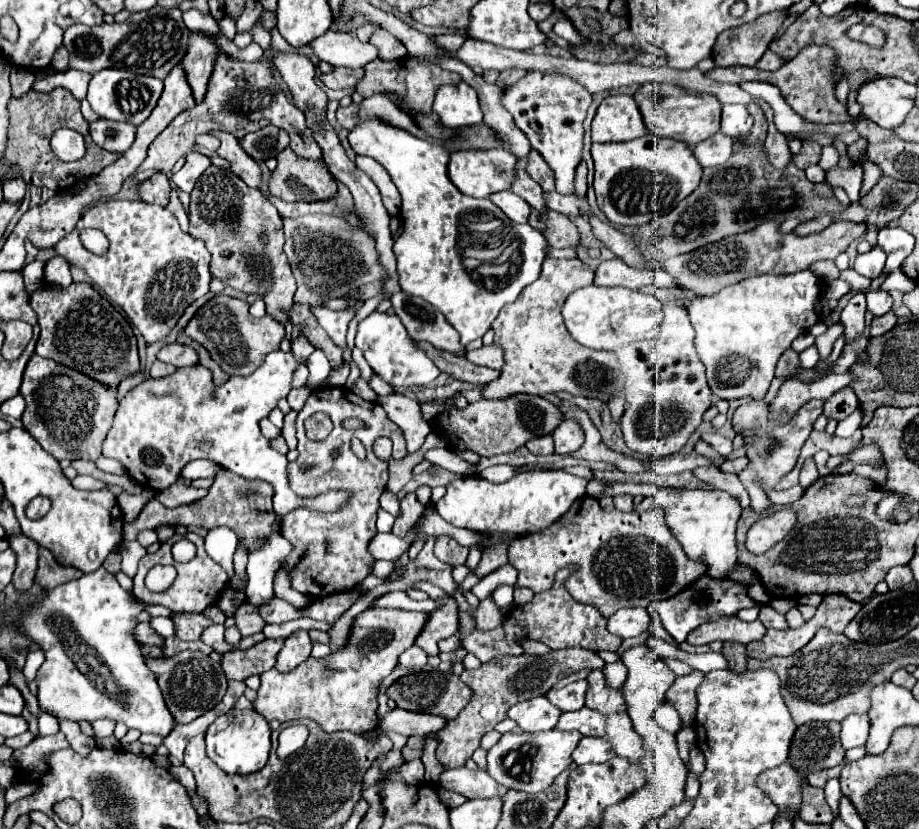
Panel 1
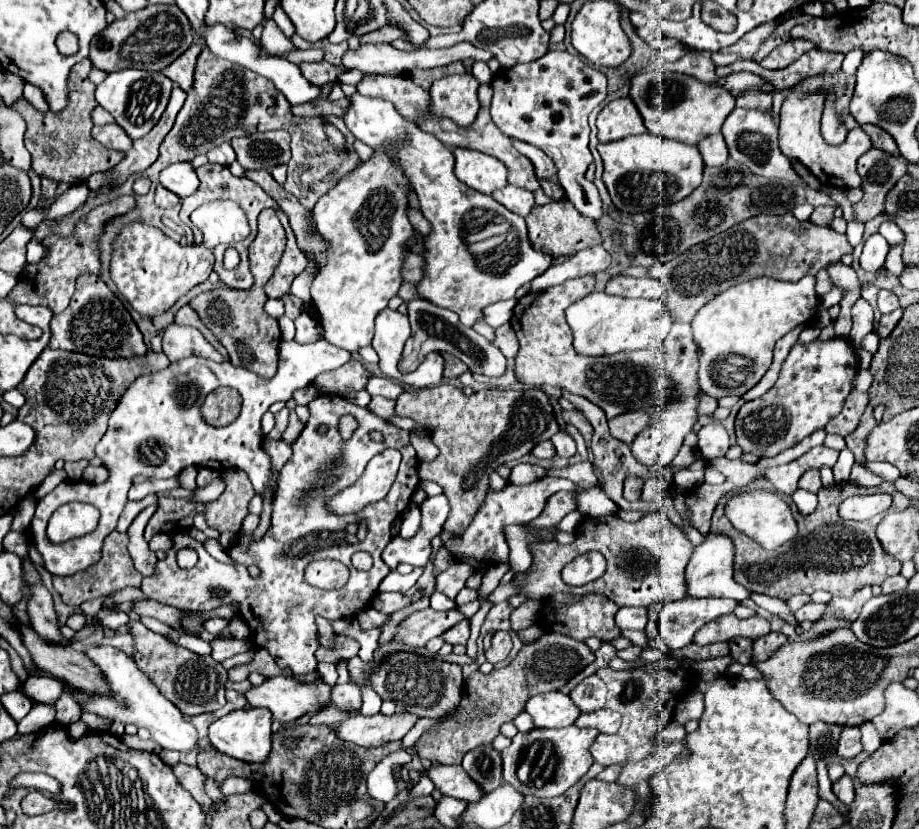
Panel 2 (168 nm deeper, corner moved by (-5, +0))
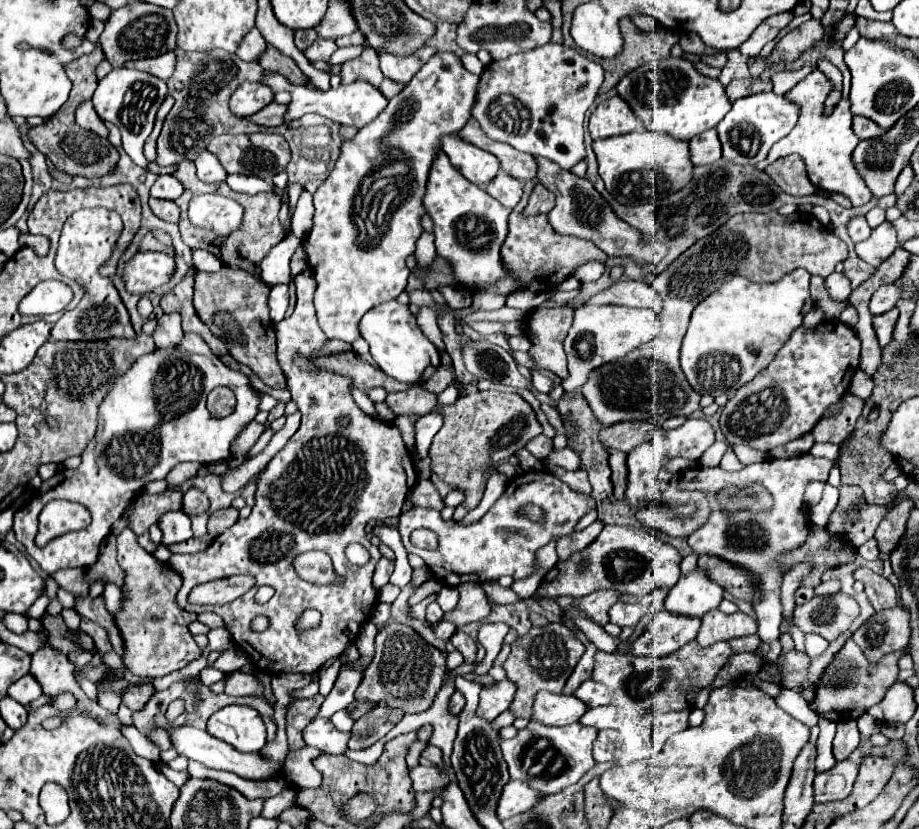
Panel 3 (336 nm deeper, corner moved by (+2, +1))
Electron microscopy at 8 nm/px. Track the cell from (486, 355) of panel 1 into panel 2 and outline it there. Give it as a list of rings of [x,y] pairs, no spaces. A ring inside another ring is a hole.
[[[507,322],[503,326],[497,328],[497,338],[495,338],[495,346],[503,348],[503,354],[511,360],[517,356],[517,350],[519,350],[519,342],[517,342],[517,336],[515,336],[515,330],[513,326]]]

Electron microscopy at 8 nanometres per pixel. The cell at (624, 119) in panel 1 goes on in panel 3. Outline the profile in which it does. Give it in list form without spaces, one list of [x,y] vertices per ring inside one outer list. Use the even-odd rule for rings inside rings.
[[[610,97],[602,101],[590,115],[590,135],[592,139],[616,137],[632,133],[638,127],[638,119],[624,99]]]

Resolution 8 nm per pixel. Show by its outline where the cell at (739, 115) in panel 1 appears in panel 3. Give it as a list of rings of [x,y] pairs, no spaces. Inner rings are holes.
[[[772,91],[748,95],[748,99],[734,101],[732,109],[716,127],[722,143],[722,157],[726,161],[758,169],[772,145],[792,131],[792,127],[796,125],[796,117],[798,107],[794,103],[788,103],[782,95],[774,95]]]

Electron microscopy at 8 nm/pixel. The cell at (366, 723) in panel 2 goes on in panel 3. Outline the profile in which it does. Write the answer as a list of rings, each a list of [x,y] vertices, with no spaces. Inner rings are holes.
[[[316,717],[304,731],[304,741],[310,747],[316,747],[324,753],[336,753],[342,755],[348,749],[348,741],[350,741],[352,733],[344,733],[338,731],[330,719],[324,717]]]

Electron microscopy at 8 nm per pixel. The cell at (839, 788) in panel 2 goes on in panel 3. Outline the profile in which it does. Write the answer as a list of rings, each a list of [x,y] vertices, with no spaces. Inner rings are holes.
[[[840,761],[830,771],[818,773],[814,779],[814,799],[816,803],[846,799],[858,775],[858,765],[852,761]]]

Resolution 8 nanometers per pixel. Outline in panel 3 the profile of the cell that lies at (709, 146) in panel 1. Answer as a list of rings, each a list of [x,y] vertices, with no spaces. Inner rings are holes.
[[[716,129],[704,131],[690,139],[690,157],[694,165],[712,165],[720,159],[720,141]]]

